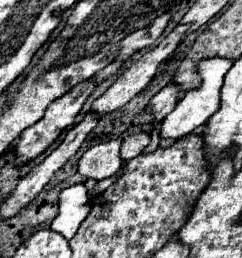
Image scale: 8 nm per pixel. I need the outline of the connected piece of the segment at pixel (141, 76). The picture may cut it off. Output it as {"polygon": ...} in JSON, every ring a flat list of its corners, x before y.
{"polygon":[[177,24,173,32,169,32,159,46,155,46,153,50,149,50,147,54,143,54,139,60,135,60,115,82,111,88,107,88,107,92,103,96,99,96,91,110,99,112,101,116,107,112,113,112,121,106,125,106,135,94,139,94,155,76,157,68,161,66,161,62,171,56,175,52,175,48,179,46,179,42,183,40,185,32,191,28,191,24]]}

